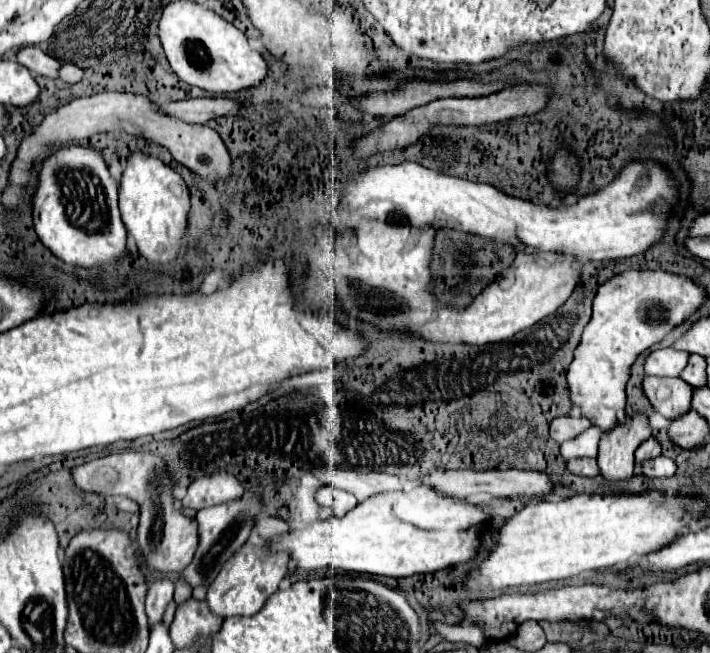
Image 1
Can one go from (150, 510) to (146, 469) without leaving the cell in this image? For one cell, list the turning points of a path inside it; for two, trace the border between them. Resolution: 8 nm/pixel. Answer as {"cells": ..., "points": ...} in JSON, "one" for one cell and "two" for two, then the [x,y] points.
{"cells":"one","points":[[143,495]]}

